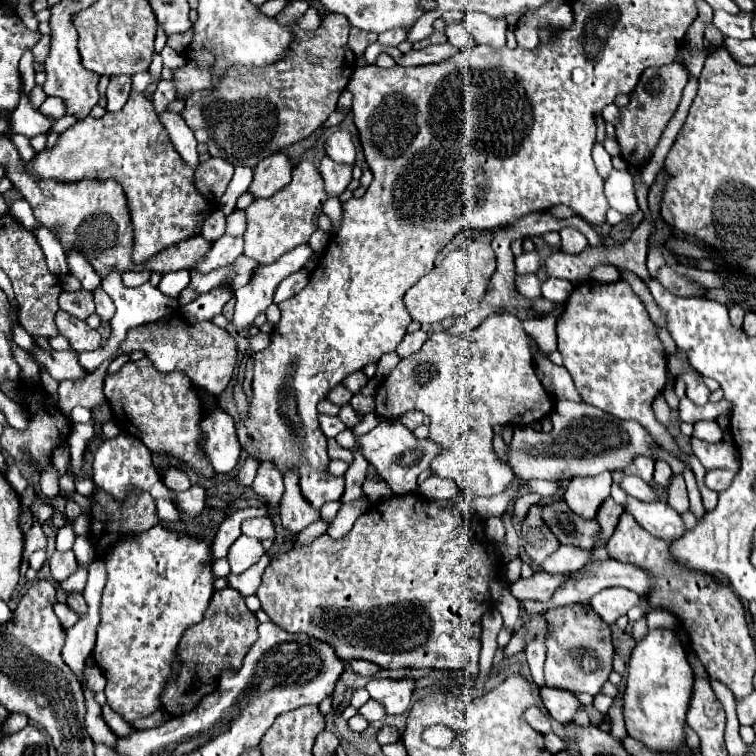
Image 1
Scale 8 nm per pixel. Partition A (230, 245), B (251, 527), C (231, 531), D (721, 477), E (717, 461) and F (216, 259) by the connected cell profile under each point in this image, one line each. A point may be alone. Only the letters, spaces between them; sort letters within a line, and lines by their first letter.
A F
B
C
D
E

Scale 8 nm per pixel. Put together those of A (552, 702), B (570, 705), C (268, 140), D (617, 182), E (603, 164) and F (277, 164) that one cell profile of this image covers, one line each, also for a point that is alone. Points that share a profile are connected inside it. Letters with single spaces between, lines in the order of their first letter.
A B
C
D
E
F

